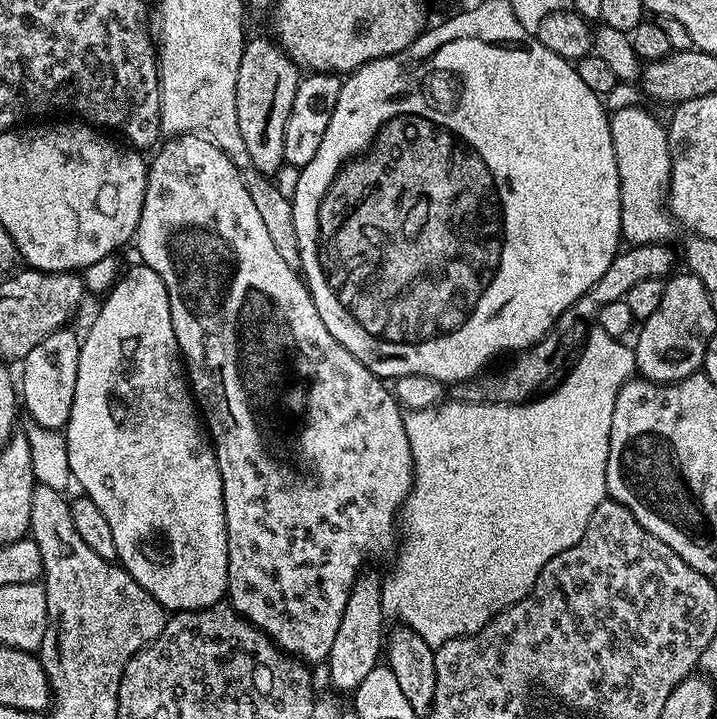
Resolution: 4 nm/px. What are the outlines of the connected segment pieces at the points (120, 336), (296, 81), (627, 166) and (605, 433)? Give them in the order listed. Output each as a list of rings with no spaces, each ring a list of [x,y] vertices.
[[[136,262],[132,269],[125,271],[123,275],[117,279],[112,285],[110,291],[103,297],[104,305],[100,308],[100,313],[92,320],[92,325],[88,328],[88,337],[85,335],[80,342],[80,353],[78,354],[78,382],[74,382],[74,406],[70,406],[70,418],[66,425],[66,439],[68,441],[68,453],[70,454],[70,470],[72,471],[72,479],[78,485],[79,491],[85,496],[89,496],[94,502],[94,506],[98,506],[98,510],[102,510],[102,515],[106,517],[106,523],[110,525],[111,532],[114,533],[114,546],[116,547],[116,560],[121,568],[134,578],[134,582],[138,582],[138,586],[142,586],[142,590],[146,590],[160,605],[169,613],[193,612],[199,608],[213,608],[225,599],[228,590],[228,531],[226,530],[226,514],[224,513],[224,499],[222,498],[222,474],[218,470],[218,462],[216,461],[216,452],[212,448],[211,439],[206,435],[205,425],[202,423],[201,413],[198,411],[198,405],[193,397],[192,389],[188,383],[188,374],[184,366],[183,359],[178,346],[178,338],[174,334],[174,322],[170,318],[170,298],[166,294],[166,286],[162,282],[162,278],[158,278],[158,274],[154,274],[154,270],[150,270],[142,262]]]
[[[249,39],[242,50],[242,66],[238,66],[236,109],[238,130],[242,130],[242,142],[250,153],[250,162],[258,170],[275,174],[285,167],[286,118],[294,106],[294,94],[302,79],[301,69],[284,53],[279,43]]]
[[[644,106],[623,108],[612,112],[610,123],[614,142],[614,158],[618,164],[618,178],[620,179],[620,235],[629,245],[667,241],[669,239],[667,236],[671,234],[673,228],[671,223],[664,224],[664,216],[666,220],[666,189],[668,180],[672,177],[668,129],[663,123],[659,124],[644,109]]]
[[[593,327],[589,331],[582,347],[579,349],[578,355],[575,357],[574,363],[568,369],[566,375],[551,389],[553,390],[549,396],[541,395],[539,398],[533,398],[523,404],[493,404],[491,402],[456,402],[452,408],[452,436],[416,436],[409,435],[410,454],[412,455],[412,488],[408,491],[408,497],[404,499],[404,505],[400,507],[398,513],[398,536],[400,532],[400,549],[396,552],[396,565],[392,568],[392,573],[383,577],[383,605],[389,617],[397,616],[401,625],[414,629],[420,635],[422,642],[426,642],[433,650],[441,648],[446,642],[451,640],[459,640],[461,636],[473,636],[478,630],[490,623],[498,613],[505,612],[511,604],[516,604],[522,598],[528,596],[529,590],[534,586],[534,582],[538,578],[538,574],[542,574],[542,566],[546,566],[546,562],[550,562],[550,558],[554,558],[558,554],[562,554],[562,550],[570,550],[570,546],[574,546],[582,538],[582,534],[586,534],[586,526],[590,526],[590,514],[594,514],[594,510],[598,510],[598,506],[608,496],[608,487],[606,486],[606,462],[608,461],[608,451],[610,450],[610,426],[614,418],[614,402],[618,398],[618,394],[622,390],[622,386],[626,381],[633,379],[636,372],[636,354],[631,343],[625,342],[623,339],[606,334],[606,330]]]

